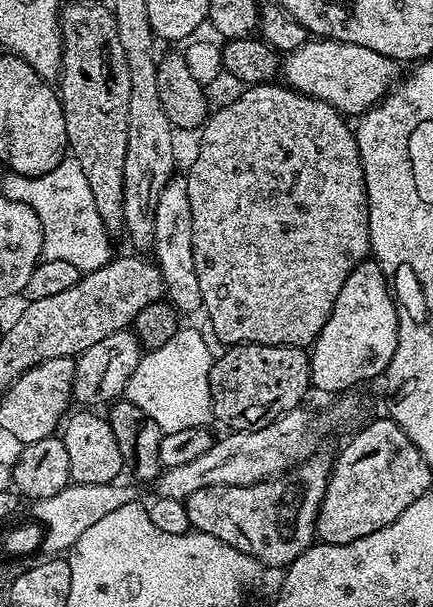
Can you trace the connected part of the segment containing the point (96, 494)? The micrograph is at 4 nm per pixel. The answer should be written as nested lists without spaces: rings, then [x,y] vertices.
[[[119,482],[108,484],[69,484],[56,495],[31,504],[31,516],[42,523],[46,522],[47,531],[45,540],[39,549],[39,554],[45,559],[61,556],[73,548],[80,535],[92,527],[97,520],[116,511],[116,508],[133,504],[136,500],[136,491],[130,485]]]

